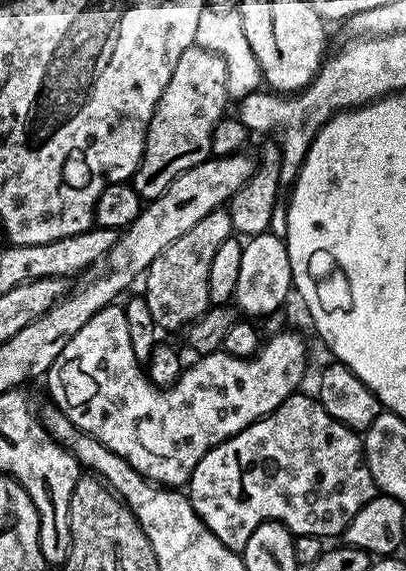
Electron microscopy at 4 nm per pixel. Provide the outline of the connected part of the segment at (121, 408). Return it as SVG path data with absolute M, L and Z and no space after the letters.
M112 305L104 307L96 315L89 317L85 326L71 338L69 345L65 345L65 349L61 349L57 361L47 370L45 382L47 382L47 391L51 394L48 395L50 402L61 408L65 417L69 417L69 421L73 421L75 427L81 428L84 435L91 435L97 441L101 441L101 445L111 447L113 453L117 453L117 457L125 457L125 461L129 461L129 465L133 469L137 469L137 473L141 473L152 483L157 483L161 487L183 489L190 484L193 469L197 469L197 461L201 461L201 457L205 457L205 453L209 453L209 449L213 449L218 443L224 443L237 433L241 433L241 429L245 429L249 425L253 425L258 419L263 419L269 413L273 413L290 395L296 394L302 388L299 386L302 385L303 378L307 375L307 343L295 331L279 331L268 343L266 340L254 355L249 355L246 359L229 355L226 351L220 349L202 356L198 361L200 363L195 363L192 367L190 364L184 370L183 376L172 387L156 387L147 378L146 370L141 366L141 360L133 353L133 341L129 341L129 325L125 321L123 307Z

